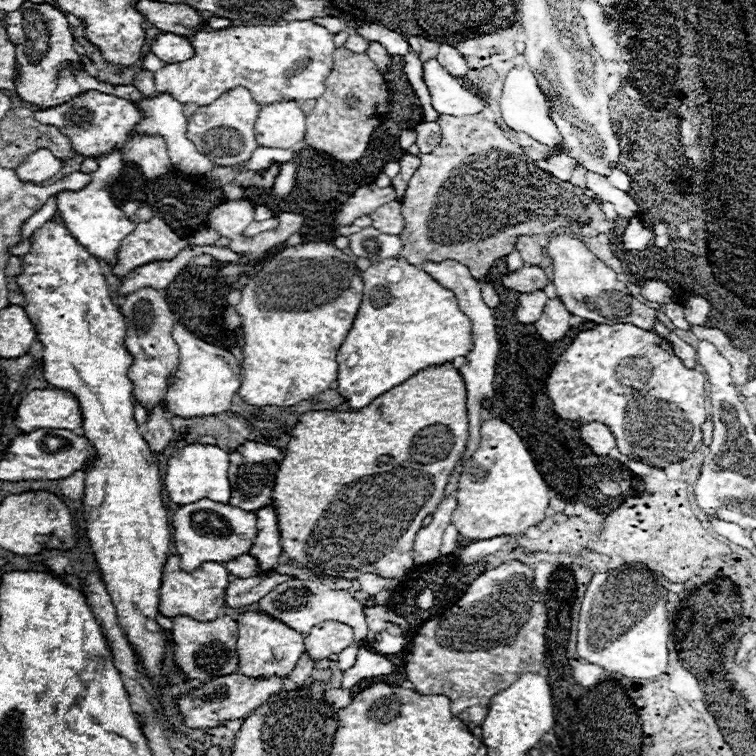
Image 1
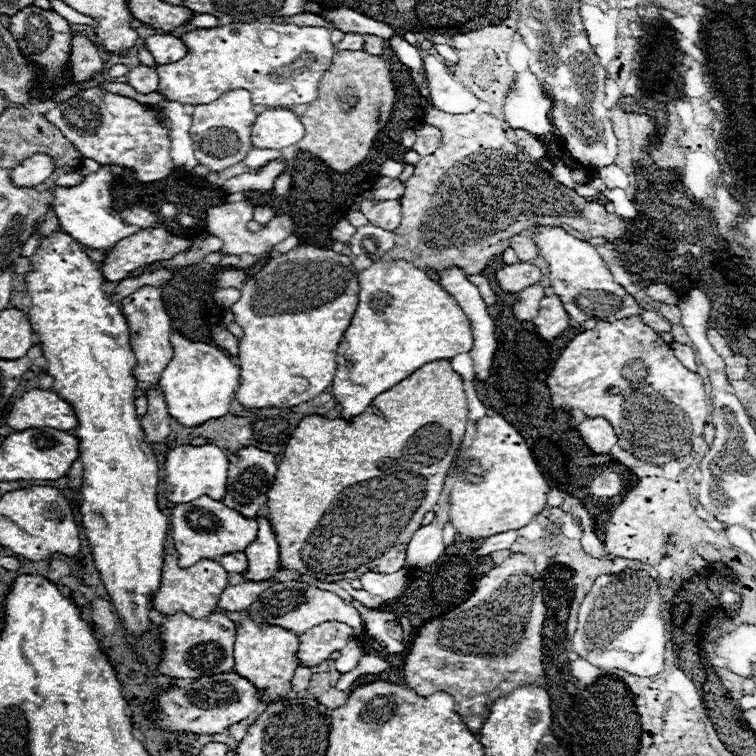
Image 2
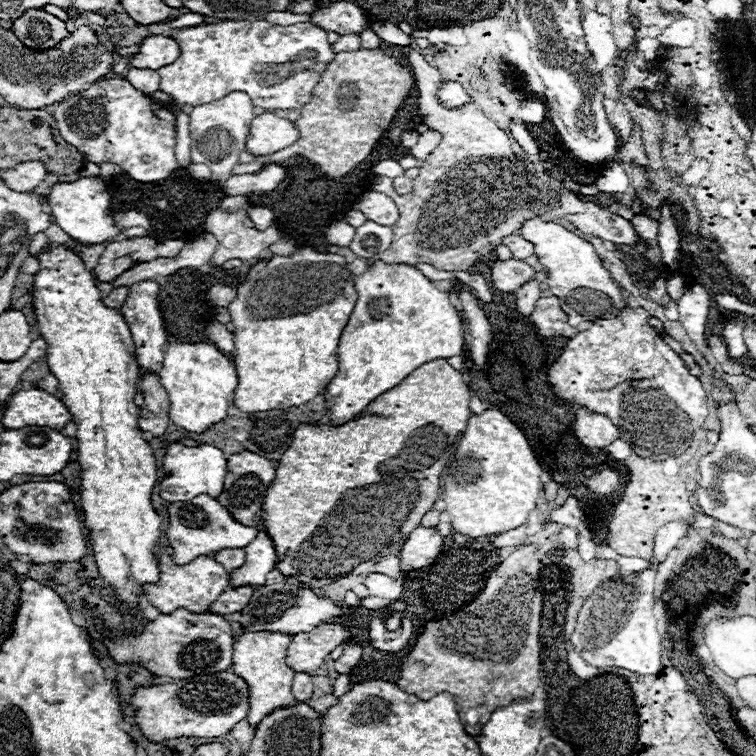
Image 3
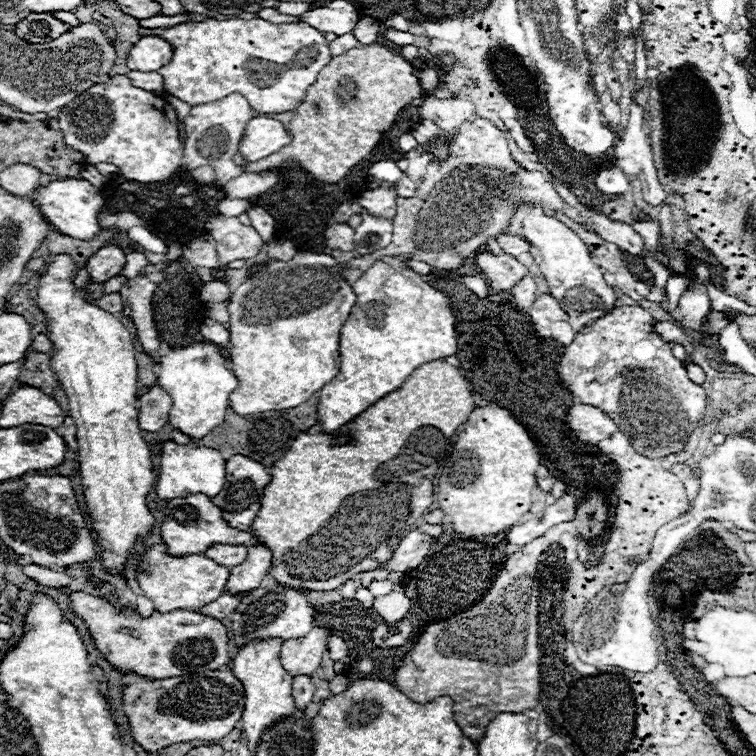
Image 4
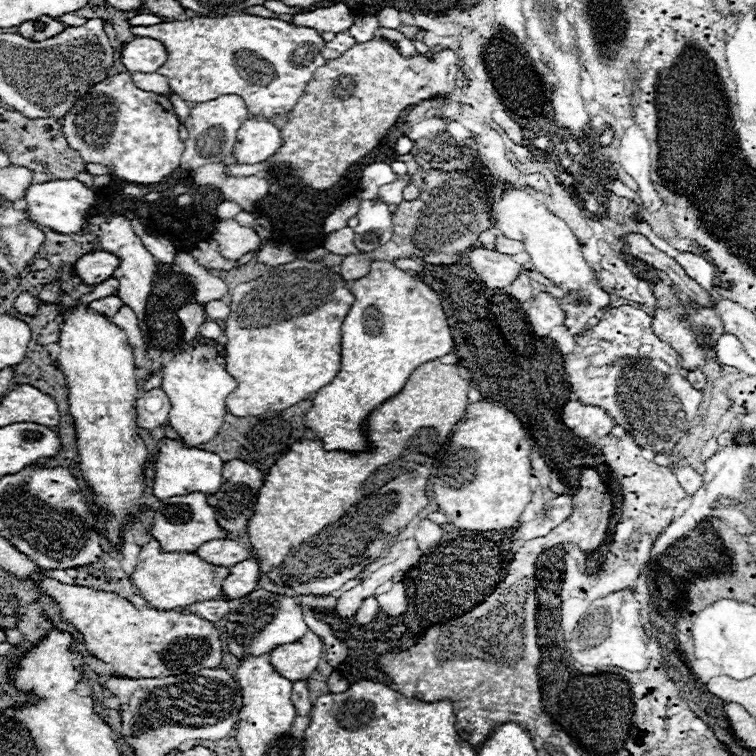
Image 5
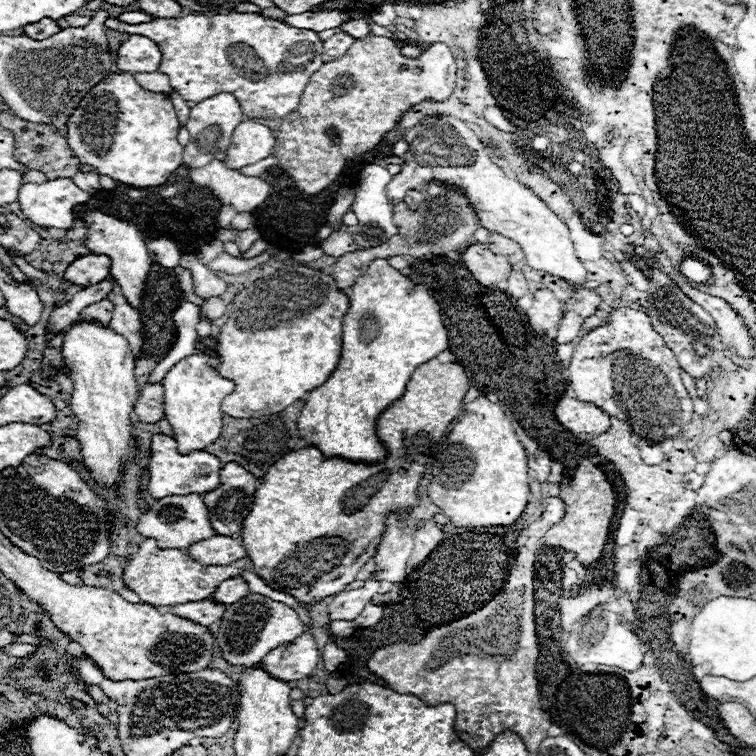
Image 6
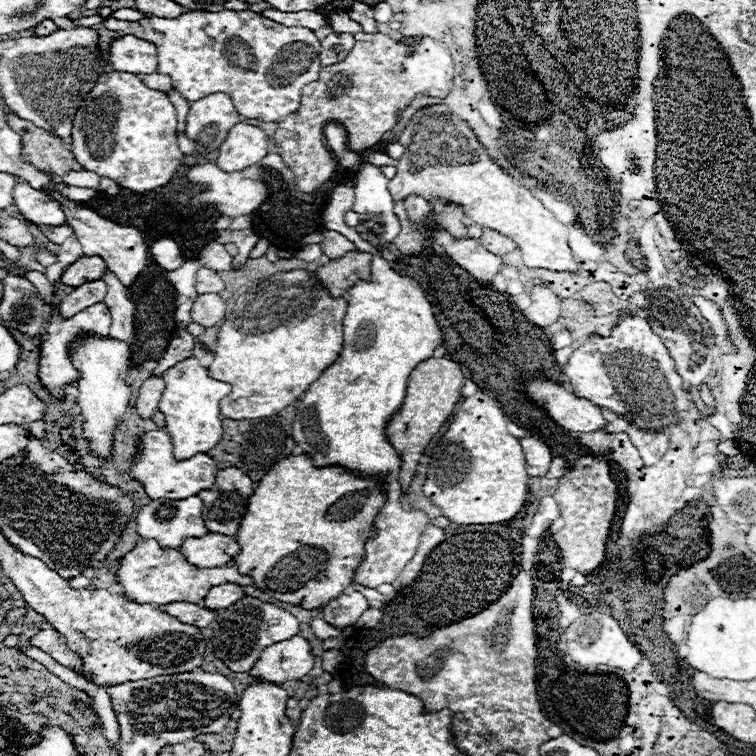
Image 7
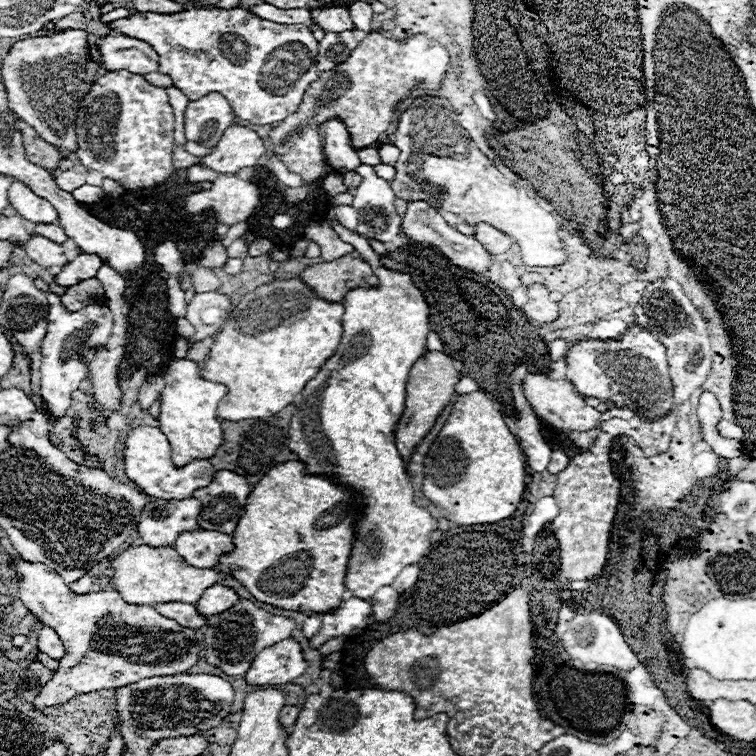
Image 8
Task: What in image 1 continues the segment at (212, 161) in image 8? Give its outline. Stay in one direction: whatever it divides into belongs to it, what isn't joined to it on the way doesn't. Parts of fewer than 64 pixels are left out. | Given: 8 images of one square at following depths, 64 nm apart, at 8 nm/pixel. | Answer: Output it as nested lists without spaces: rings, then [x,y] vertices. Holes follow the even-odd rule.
[[[296,100],[266,104],[256,120],[256,140],[268,148],[292,148],[306,134],[306,114]]]

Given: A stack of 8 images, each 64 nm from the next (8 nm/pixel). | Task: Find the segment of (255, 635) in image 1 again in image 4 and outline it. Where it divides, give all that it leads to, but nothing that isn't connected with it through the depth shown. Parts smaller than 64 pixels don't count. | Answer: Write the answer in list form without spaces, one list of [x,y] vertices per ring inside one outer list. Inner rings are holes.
[[[262,638],[262,640],[252,640],[244,646],[238,648],[232,664],[232,672],[236,678],[242,680],[244,692],[246,692],[246,708],[242,716],[242,726],[248,738],[248,748],[254,754],[256,744],[262,736],[262,732],[274,724],[276,720],[284,716],[292,716],[296,712],[296,704],[292,698],[292,676],[282,668],[280,664],[280,648],[284,640],[280,638]]]

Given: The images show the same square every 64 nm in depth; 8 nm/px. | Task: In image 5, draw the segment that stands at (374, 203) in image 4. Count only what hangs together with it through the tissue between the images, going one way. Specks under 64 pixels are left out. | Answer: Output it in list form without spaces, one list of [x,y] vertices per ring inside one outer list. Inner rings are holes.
[[[404,176],[402,180],[396,180],[396,182],[386,184],[384,188],[380,188],[378,196],[380,196],[380,200],[382,200],[384,204],[388,204],[388,208],[390,208],[390,210],[394,210],[394,208],[400,204],[400,200],[402,200],[402,188],[406,186],[406,182],[408,182],[408,180],[410,180],[410,178],[408,178],[408,176]]]

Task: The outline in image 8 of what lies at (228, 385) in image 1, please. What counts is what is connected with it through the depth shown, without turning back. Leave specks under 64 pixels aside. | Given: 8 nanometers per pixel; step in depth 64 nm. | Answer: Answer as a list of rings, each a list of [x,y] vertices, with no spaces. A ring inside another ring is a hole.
[[[178,360],[170,362],[164,370],[166,388],[160,398],[160,430],[168,436],[172,444],[172,460],[176,466],[188,464],[194,458],[212,458],[218,450],[222,440],[220,420],[216,416],[218,402],[224,398],[228,388],[218,382],[204,380],[200,376],[198,364],[192,360]]]

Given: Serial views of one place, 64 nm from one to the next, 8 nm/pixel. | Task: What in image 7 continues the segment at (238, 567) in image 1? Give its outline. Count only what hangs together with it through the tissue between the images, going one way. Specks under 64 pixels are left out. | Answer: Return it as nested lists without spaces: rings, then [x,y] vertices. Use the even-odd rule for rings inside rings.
[[[210,532],[202,538],[186,538],[180,552],[188,558],[190,564],[196,564],[200,568],[214,568],[224,566],[234,556],[238,556],[240,546],[232,536]]]

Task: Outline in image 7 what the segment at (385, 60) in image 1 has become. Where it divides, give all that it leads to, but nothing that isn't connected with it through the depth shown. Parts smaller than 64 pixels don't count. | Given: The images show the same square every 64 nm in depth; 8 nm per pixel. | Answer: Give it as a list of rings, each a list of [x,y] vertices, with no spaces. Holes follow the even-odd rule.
[[[330,12],[328,20],[330,20],[330,26],[332,26],[334,32],[346,32],[346,34],[352,34],[352,36],[362,32],[362,26],[354,20],[350,20],[346,12]]]

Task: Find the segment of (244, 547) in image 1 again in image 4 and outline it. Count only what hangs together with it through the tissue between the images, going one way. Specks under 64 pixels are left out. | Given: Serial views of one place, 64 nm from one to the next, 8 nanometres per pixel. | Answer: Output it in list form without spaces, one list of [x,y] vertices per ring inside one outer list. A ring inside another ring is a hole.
[[[188,496],[180,500],[170,500],[164,510],[164,522],[162,522],[162,540],[168,546],[170,556],[192,556],[192,554],[204,554],[212,544],[236,544],[246,546],[254,540],[252,532],[236,530],[230,524],[226,524],[222,516],[222,508],[216,508],[208,496]]]

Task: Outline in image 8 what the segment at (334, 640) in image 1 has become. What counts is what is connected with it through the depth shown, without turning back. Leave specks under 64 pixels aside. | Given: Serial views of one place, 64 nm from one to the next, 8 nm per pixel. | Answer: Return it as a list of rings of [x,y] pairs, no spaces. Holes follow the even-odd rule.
[[[288,638],[280,644],[264,648],[246,672],[246,682],[254,686],[276,686],[286,684],[302,676],[308,662],[302,656],[302,646]]]

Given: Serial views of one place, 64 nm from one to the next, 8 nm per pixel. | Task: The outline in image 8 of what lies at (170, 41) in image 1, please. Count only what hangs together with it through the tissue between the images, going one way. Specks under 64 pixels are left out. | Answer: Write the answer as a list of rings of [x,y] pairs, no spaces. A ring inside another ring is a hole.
[[[120,34],[106,36],[98,44],[106,70],[128,70],[142,76],[158,70],[156,50],[142,40]]]

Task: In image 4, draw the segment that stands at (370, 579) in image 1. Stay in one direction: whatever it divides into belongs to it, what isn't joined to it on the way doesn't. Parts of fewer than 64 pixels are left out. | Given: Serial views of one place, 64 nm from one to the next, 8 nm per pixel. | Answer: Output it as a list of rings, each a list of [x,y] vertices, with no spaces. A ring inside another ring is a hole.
[[[374,580],[368,588],[370,588],[370,592],[374,596],[386,596],[386,594],[390,594],[394,590],[394,584],[390,580]]]

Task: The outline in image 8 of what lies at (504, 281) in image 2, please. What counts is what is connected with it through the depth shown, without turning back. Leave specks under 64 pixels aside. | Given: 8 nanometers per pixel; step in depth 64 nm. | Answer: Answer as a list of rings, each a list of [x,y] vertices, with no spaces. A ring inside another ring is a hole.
[[[412,200],[408,202],[408,210],[404,214],[402,220],[402,230],[414,240],[414,242],[428,242],[432,246],[436,246],[446,258],[450,258],[454,264],[460,264],[462,268],[468,268],[470,272],[488,272],[492,266],[492,256],[482,248],[482,244],[478,244],[478,240],[468,238],[464,234],[460,234],[458,230],[454,230],[452,226],[448,226],[444,222],[444,218],[430,206],[424,206],[424,200]]]

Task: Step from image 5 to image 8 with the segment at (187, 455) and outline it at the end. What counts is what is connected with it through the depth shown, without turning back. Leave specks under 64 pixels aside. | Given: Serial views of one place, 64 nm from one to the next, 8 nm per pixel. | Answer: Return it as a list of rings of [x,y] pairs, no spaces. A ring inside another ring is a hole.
[[[138,426],[128,434],[128,440],[126,440],[124,472],[132,482],[136,482],[152,498],[184,500],[184,498],[190,498],[194,490],[208,486],[212,482],[216,470],[210,464],[210,460],[194,460],[182,468],[176,468],[170,458],[168,438],[158,428]]]

